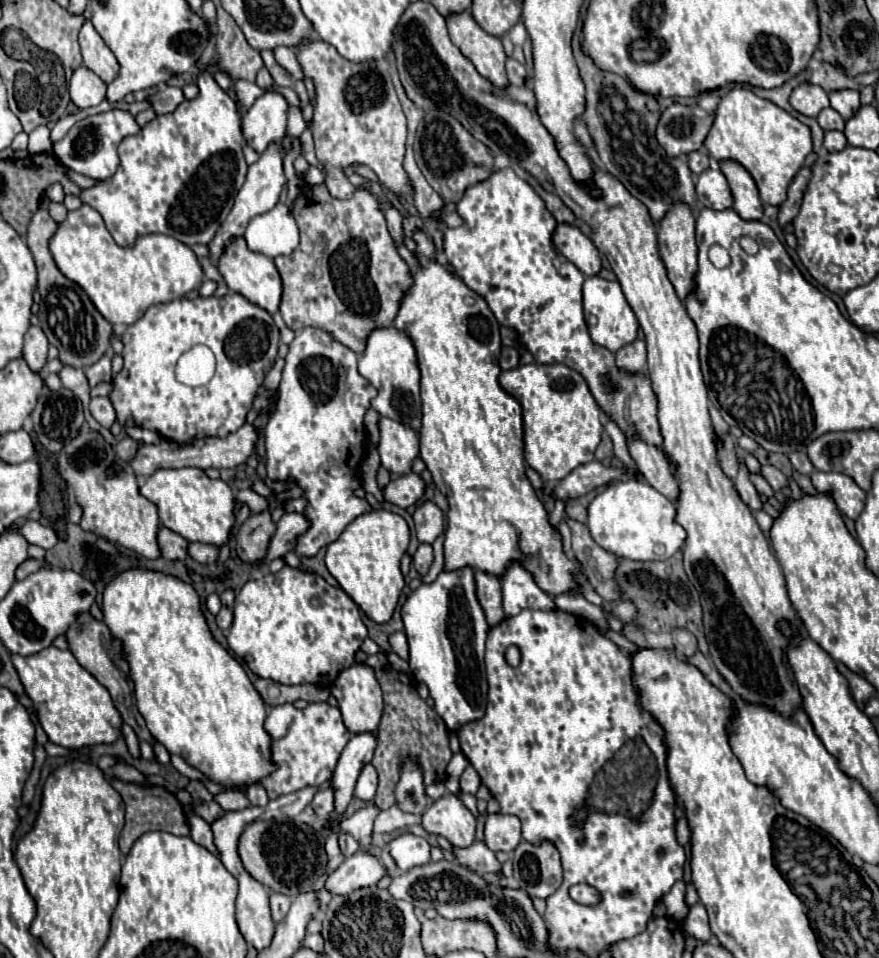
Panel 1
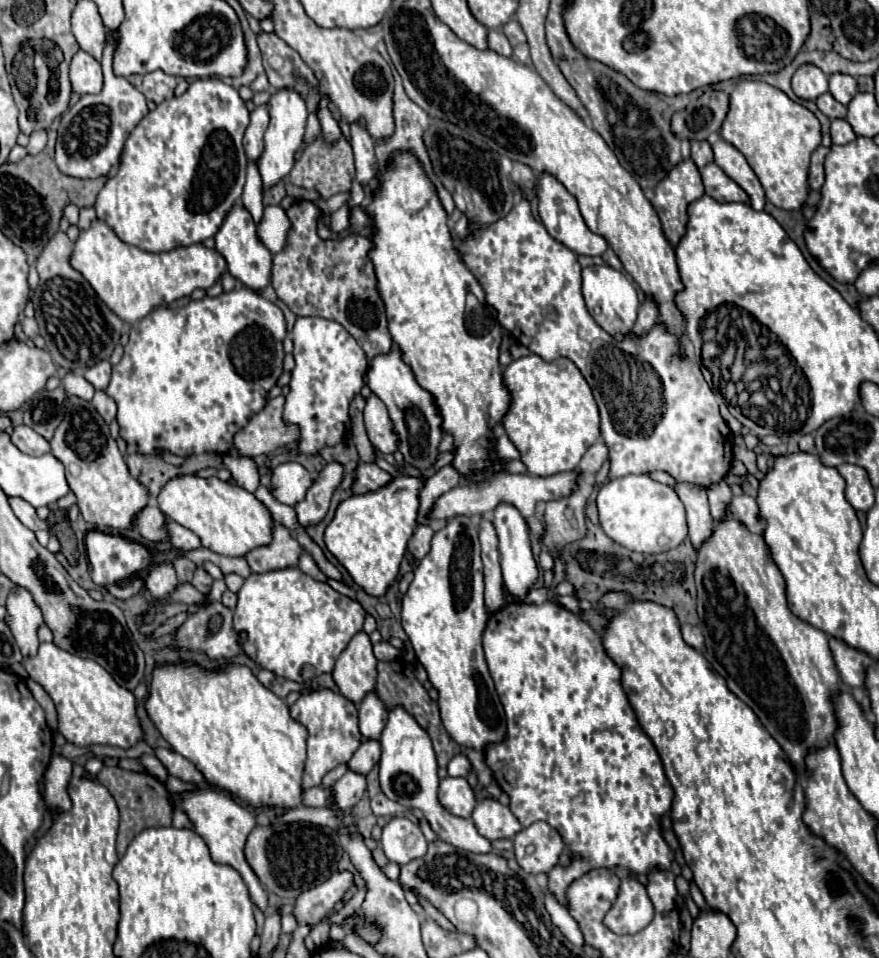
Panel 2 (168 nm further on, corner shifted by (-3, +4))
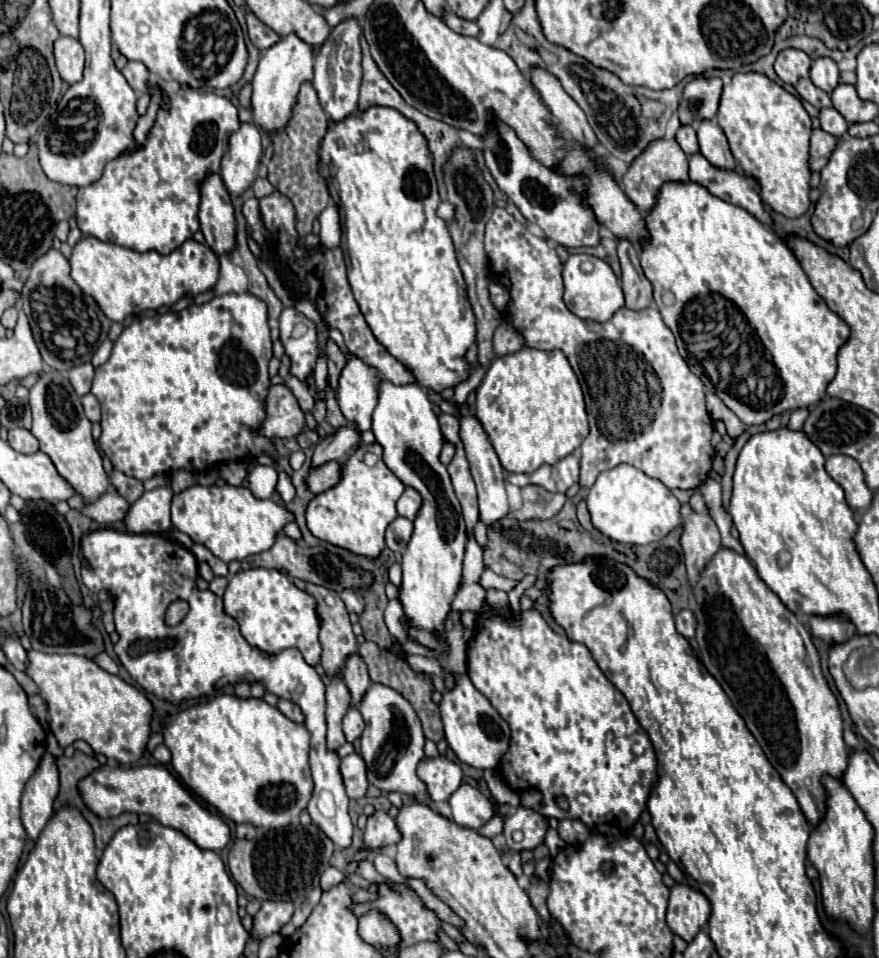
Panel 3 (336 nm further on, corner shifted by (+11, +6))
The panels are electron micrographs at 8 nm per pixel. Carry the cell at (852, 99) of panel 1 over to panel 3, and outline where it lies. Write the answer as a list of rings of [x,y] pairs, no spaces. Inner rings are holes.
[[[819,57],[811,65],[811,81],[823,89],[825,93],[831,93],[839,85],[839,67],[829,57]]]

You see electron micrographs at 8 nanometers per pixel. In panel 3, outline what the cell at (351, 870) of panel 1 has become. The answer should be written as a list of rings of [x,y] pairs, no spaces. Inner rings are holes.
[[[263,901],[261,909],[253,917],[253,929],[249,931],[251,939],[263,939],[271,933],[277,933],[285,923],[289,923],[295,905],[291,901],[277,903],[277,901]]]

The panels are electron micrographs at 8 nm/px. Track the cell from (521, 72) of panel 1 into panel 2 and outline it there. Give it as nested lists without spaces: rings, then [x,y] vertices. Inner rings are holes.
[[[489,31],[489,47],[491,47],[495,53],[503,55],[503,57],[511,57],[511,55],[513,55],[513,49],[511,49],[511,45],[509,45],[509,41],[507,41],[507,37],[505,37],[503,33]]]

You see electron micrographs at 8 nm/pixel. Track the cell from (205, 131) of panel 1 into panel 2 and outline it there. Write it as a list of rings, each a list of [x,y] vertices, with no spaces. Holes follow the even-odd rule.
[[[217,77],[191,83],[181,97],[163,101],[133,129],[123,147],[117,175],[107,179],[97,195],[97,217],[105,221],[121,241],[151,253],[203,243],[205,239],[215,237],[223,219],[243,195],[247,157],[241,139],[247,125],[249,111],[235,87],[225,85]]]

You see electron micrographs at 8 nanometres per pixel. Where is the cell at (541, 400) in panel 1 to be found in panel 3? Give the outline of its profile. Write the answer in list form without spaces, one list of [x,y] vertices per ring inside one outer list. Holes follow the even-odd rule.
[[[525,347],[517,353],[497,357],[487,369],[483,383],[477,389],[475,415],[483,423],[491,443],[495,443],[495,451],[505,471],[509,473],[533,473],[541,465],[553,465],[559,459],[571,455],[583,439],[589,435],[587,411],[583,401],[583,391],[573,373],[563,351],[539,351]]]

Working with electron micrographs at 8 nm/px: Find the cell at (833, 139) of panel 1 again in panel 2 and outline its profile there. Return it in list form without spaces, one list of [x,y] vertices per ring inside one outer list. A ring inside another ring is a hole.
[[[835,119],[831,121],[831,139],[835,145],[845,145],[857,139],[857,135],[853,133],[851,125],[845,119]]]

